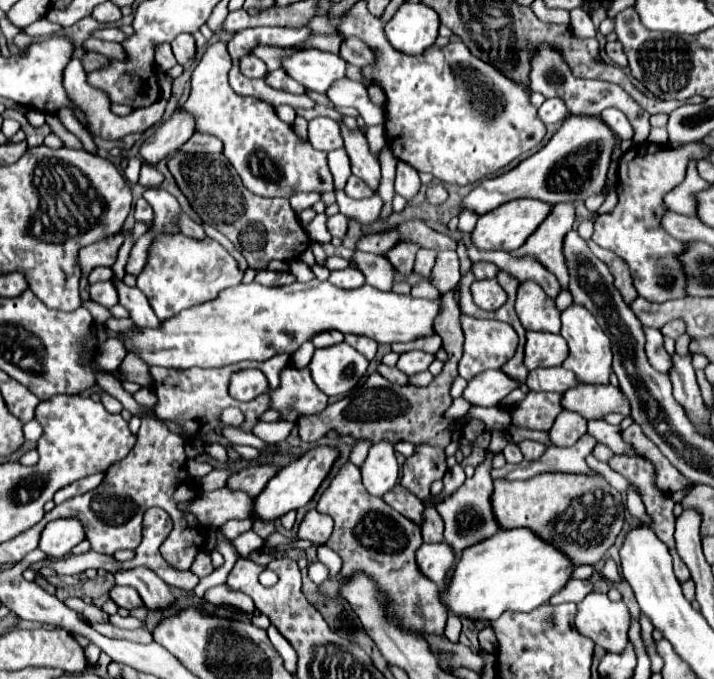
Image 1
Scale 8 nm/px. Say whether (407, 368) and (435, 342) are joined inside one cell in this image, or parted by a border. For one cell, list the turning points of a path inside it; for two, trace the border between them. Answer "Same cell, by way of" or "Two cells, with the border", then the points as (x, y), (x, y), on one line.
Two cells, with the border (400, 355), (406, 352), (416, 350), (421, 350), (425, 353), (435, 355)

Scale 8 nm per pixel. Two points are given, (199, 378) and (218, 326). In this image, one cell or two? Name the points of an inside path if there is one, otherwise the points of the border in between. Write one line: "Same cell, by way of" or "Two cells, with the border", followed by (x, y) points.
Two cells, with the border (150, 367), (159, 366), (176, 370), (187, 370), (195, 367), (210, 369), (221, 368), (243, 361), (269, 360), (272, 356), (281, 353), (291, 355)

